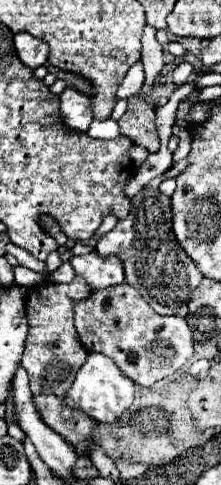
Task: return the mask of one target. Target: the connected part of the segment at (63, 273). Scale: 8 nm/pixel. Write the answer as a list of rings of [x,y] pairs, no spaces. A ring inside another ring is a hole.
[[[64,262],[56,272],[52,272],[48,276],[48,282],[54,282],[54,284],[58,284],[58,282],[72,282],[72,280],[74,280],[74,270],[72,270],[70,262]]]

